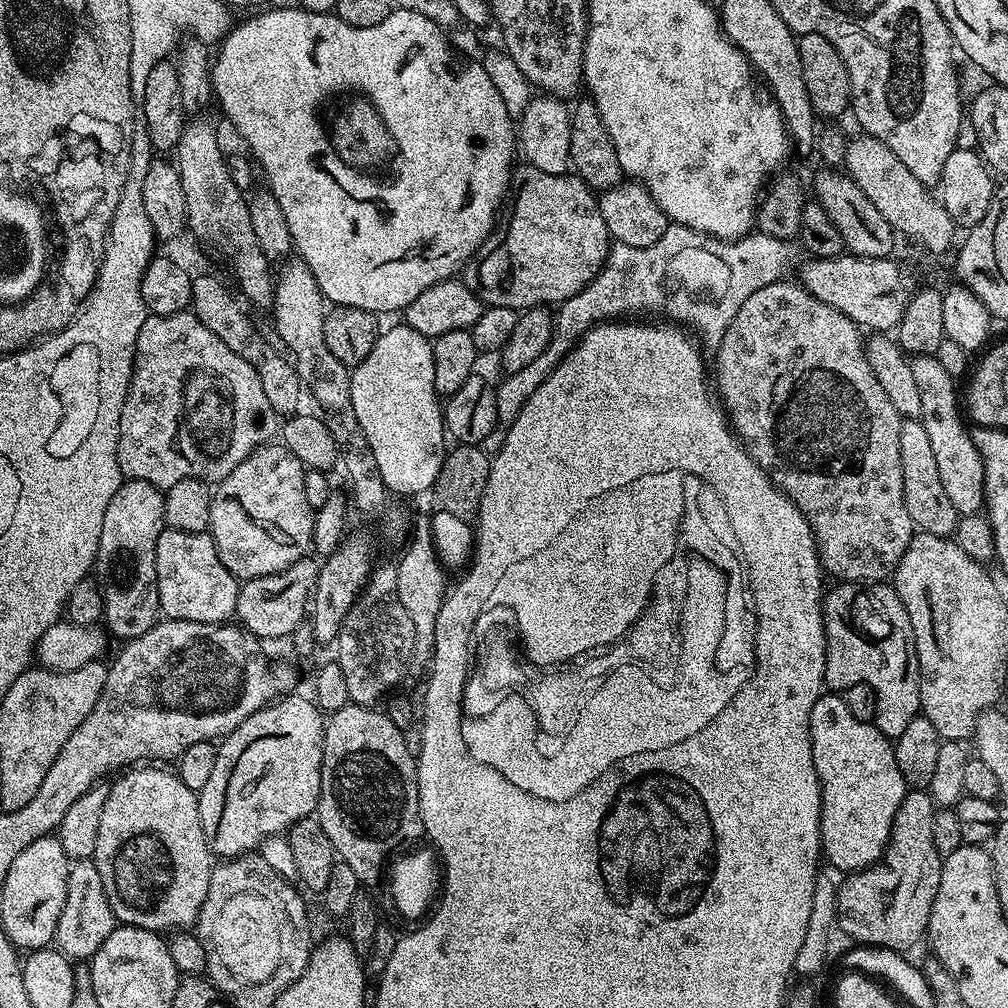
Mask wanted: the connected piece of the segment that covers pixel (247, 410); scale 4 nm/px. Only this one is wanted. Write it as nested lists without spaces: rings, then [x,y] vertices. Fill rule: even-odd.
[[[193,312],[169,316],[149,315],[138,330],[132,381],[122,406],[118,434],[118,466],[121,477],[145,480],[166,490],[182,478],[219,482],[255,448],[269,443],[278,432],[278,414],[270,406],[262,382],[250,362],[238,358],[218,334],[206,330]]]

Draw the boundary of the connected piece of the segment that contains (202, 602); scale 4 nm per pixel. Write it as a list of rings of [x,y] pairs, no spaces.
[[[165,527],[158,538],[156,581],[160,611],[169,620],[222,624],[235,617],[241,581],[222,566],[222,558],[218,558],[218,550],[208,532],[183,532]]]

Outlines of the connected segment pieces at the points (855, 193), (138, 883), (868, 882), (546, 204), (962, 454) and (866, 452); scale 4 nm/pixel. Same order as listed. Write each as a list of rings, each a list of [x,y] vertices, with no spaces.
[[[824,171],[828,172],[818,173],[816,181],[810,184],[810,188],[816,191],[815,203],[822,205],[826,214],[830,214],[830,222],[834,222],[834,226],[838,226],[838,234],[842,234],[845,249],[854,256],[891,257],[894,233],[890,222],[886,222],[886,218],[882,218],[882,214],[878,214],[874,202],[870,202],[870,198],[866,198],[866,194],[862,194],[862,190],[858,190],[856,183],[843,171]]]
[[[136,766],[120,774],[125,776],[115,777],[117,780],[108,788],[106,806],[102,806],[102,818],[98,818],[94,857],[117,921],[157,934],[164,934],[167,928],[184,930],[195,925],[214,867],[214,857],[208,850],[208,839],[204,837],[198,814],[197,793],[185,786],[175,771],[168,769],[167,772],[164,768],[167,767]]]
[[[908,790],[902,806],[894,814],[888,849],[881,863],[862,872],[845,875],[836,890],[836,918],[839,931],[844,931],[857,945],[889,948],[907,953],[925,939],[930,910],[938,894],[942,857],[934,850],[934,814],[938,805],[927,790]]]
[[[531,166],[523,167],[524,168],[517,167],[512,173],[510,195],[507,197],[506,203],[503,205],[502,215],[499,217],[498,223],[493,227],[492,233],[480,243],[479,250],[470,257],[467,264],[465,264],[462,269],[462,279],[464,284],[472,293],[474,293],[474,295],[480,297],[481,304],[490,308],[506,306],[507,308],[523,310],[525,308],[562,305],[570,298],[574,298],[574,294],[581,292],[581,290],[600,273],[602,266],[608,257],[610,237],[606,230],[606,222],[602,222],[600,206],[592,189],[575,174],[569,174],[568,172],[546,174],[545,171],[538,170]]]
[[[935,356],[915,357],[912,360],[912,373],[914,386],[918,386],[918,394],[922,398],[922,410],[918,418],[926,426],[942,490],[946,490],[950,502],[954,502],[957,514],[975,516],[984,508],[984,467],[972,441],[971,431],[967,427],[964,429],[966,420],[962,415],[962,404],[956,401],[957,381],[946,374],[942,362],[938,362]]]
[[[781,278],[754,290],[746,302],[742,302],[742,310],[734,314],[722,342],[715,345],[716,376],[714,372],[714,388],[718,399],[730,421],[730,427],[738,437],[744,449],[754,458],[754,462],[765,474],[772,479],[777,488],[789,496],[802,510],[806,522],[810,522],[812,533],[816,539],[816,549],[820,555],[820,565],[824,567],[829,577],[840,582],[861,582],[872,580],[880,582],[891,577],[896,570],[896,563],[906,554],[914,535],[914,525],[910,514],[906,514],[904,501],[904,479],[902,478],[902,458],[898,454],[898,430],[900,429],[901,414],[894,410],[894,402],[882,390],[880,379],[866,355],[866,340],[862,335],[859,324],[846,314],[834,310],[834,306],[826,306],[826,302],[818,302],[814,294],[810,294],[799,282]]]

